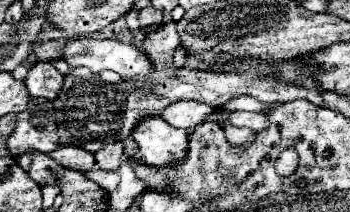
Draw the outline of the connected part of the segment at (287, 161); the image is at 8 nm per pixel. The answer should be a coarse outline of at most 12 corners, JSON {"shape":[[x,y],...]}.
{"shape":[[283,150],[275,170],[291,176],[297,168],[297,150]]}

